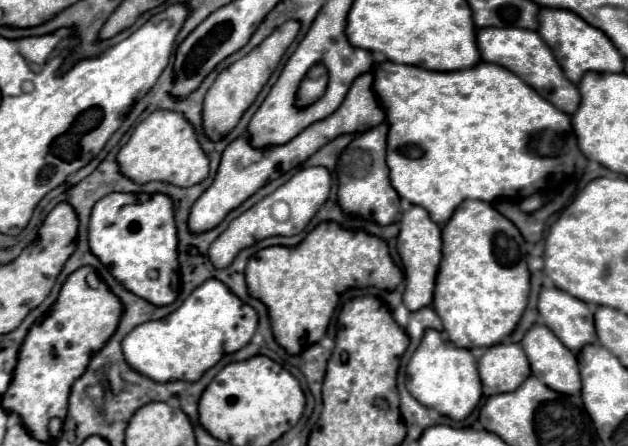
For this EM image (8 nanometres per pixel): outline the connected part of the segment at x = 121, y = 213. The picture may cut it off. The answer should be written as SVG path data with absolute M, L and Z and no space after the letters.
M107 195L95 203L89 219L89 249L91 253L111 271L111 275L133 295L149 301L155 307L169 305L177 299L171 289L171 279L179 271L177 263L177 229L171 209L171 199L167 195Z

